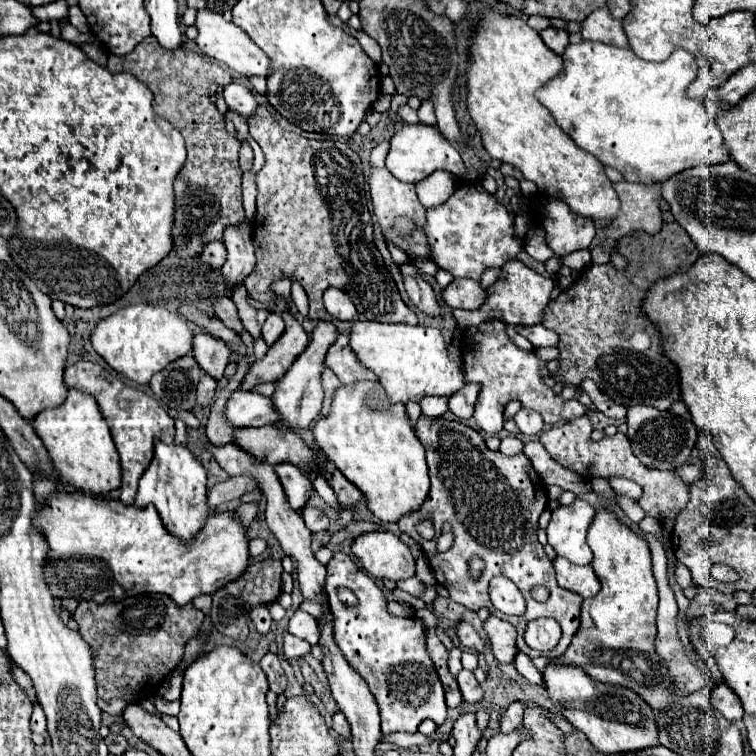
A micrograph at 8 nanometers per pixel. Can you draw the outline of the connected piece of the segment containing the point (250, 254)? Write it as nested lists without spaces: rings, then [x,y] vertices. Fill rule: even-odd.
[[[249,221],[239,223],[237,227],[227,227],[223,237],[227,249],[227,261],[221,269],[221,277],[227,289],[243,283],[243,279],[255,267],[255,249],[251,243],[251,225]]]

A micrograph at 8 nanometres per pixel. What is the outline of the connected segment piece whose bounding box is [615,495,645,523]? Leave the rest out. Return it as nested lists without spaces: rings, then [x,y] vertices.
[[[615,495],[615,503],[625,511],[625,515],[627,515],[633,523],[639,523],[639,521],[645,517],[645,513],[641,511],[639,503],[637,503],[635,499],[627,497],[627,495]]]

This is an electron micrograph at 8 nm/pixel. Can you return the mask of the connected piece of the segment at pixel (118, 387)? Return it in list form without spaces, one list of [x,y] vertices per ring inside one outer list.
[[[79,361],[71,367],[65,369],[65,385],[69,389],[83,391],[97,399],[99,411],[103,419],[107,421],[107,427],[111,431],[111,437],[117,445],[119,457],[121,457],[121,469],[123,469],[123,483],[119,489],[119,499],[125,505],[133,505],[135,493],[137,493],[137,481],[149,467],[153,459],[153,445],[155,439],[163,443],[173,443],[175,427],[173,427],[173,417],[147,393],[137,391],[133,387],[123,385],[119,379],[111,379],[111,373],[103,369],[99,363],[89,363],[89,361]]]

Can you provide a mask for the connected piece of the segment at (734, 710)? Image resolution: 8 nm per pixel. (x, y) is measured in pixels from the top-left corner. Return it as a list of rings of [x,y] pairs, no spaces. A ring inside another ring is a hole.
[[[725,683],[715,685],[715,689],[711,693],[711,705],[729,721],[739,721],[743,717],[741,701],[737,699],[737,695],[733,691],[729,691],[729,687]]]

